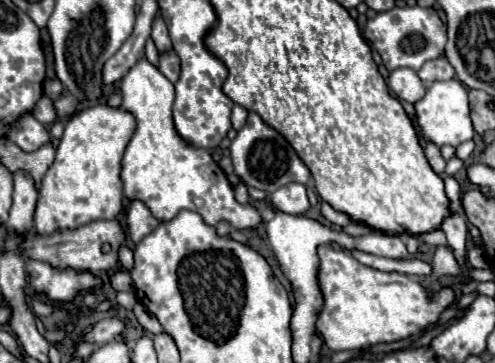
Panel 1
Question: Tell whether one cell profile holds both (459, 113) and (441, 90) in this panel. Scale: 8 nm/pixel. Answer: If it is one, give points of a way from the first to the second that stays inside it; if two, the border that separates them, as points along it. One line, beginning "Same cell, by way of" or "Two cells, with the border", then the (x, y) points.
Same cell, by way of (462, 111)

